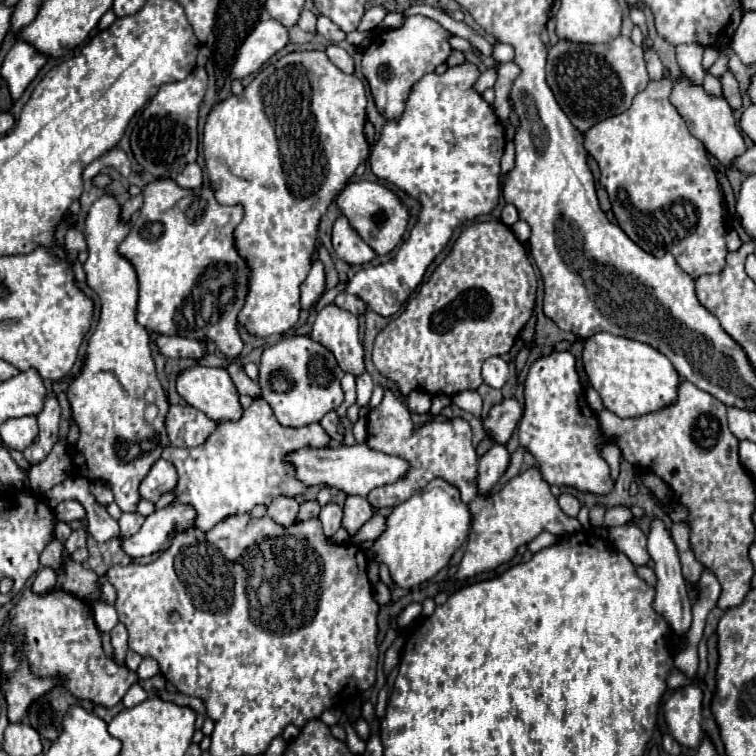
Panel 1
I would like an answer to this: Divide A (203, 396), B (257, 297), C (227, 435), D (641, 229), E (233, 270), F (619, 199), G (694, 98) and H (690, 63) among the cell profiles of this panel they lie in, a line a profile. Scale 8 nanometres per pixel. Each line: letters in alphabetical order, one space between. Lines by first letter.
A
B
C
D F
E
G
H

